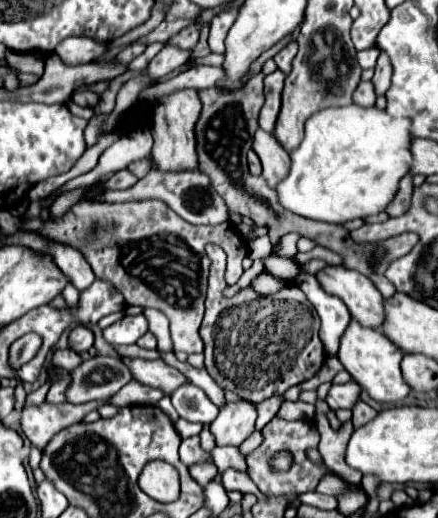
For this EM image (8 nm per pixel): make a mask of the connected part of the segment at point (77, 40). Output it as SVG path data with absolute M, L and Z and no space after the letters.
M68 37L54 49L54 53L62 63L82 65L98 61L106 53L106 43L96 43L88 37Z

